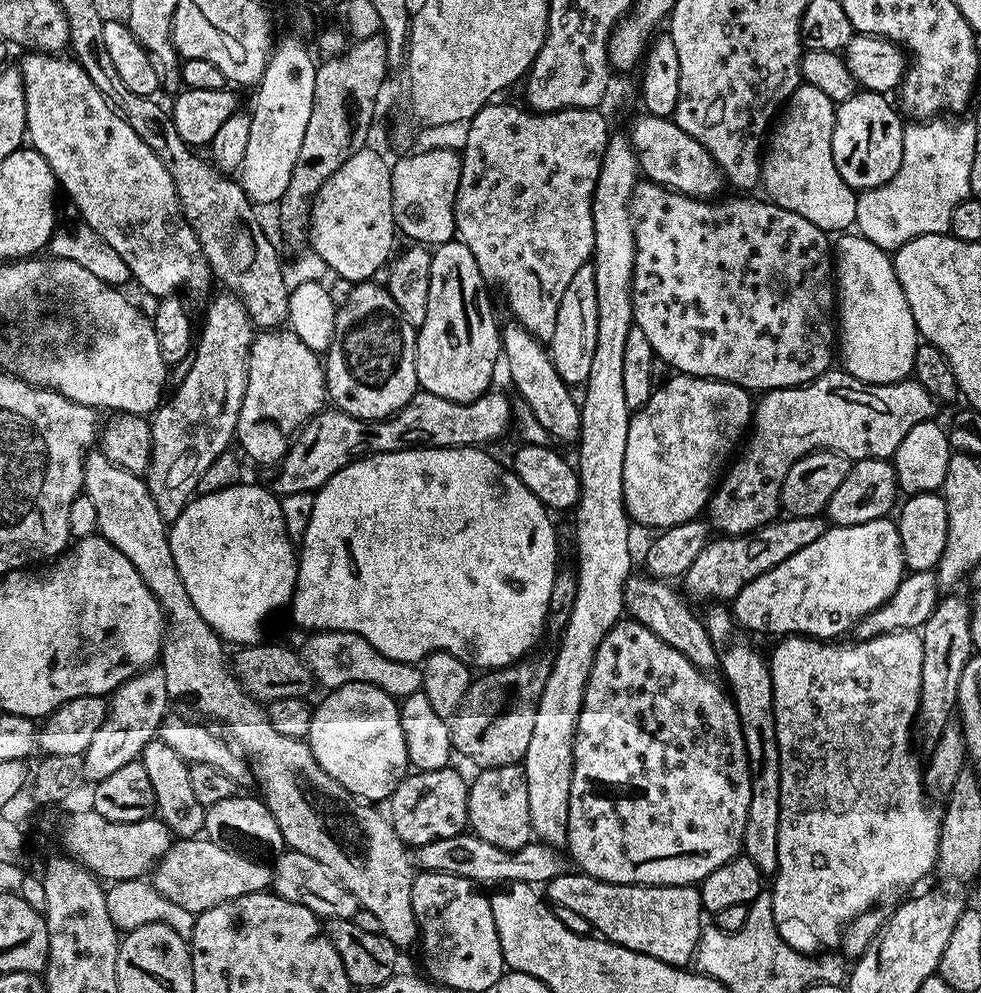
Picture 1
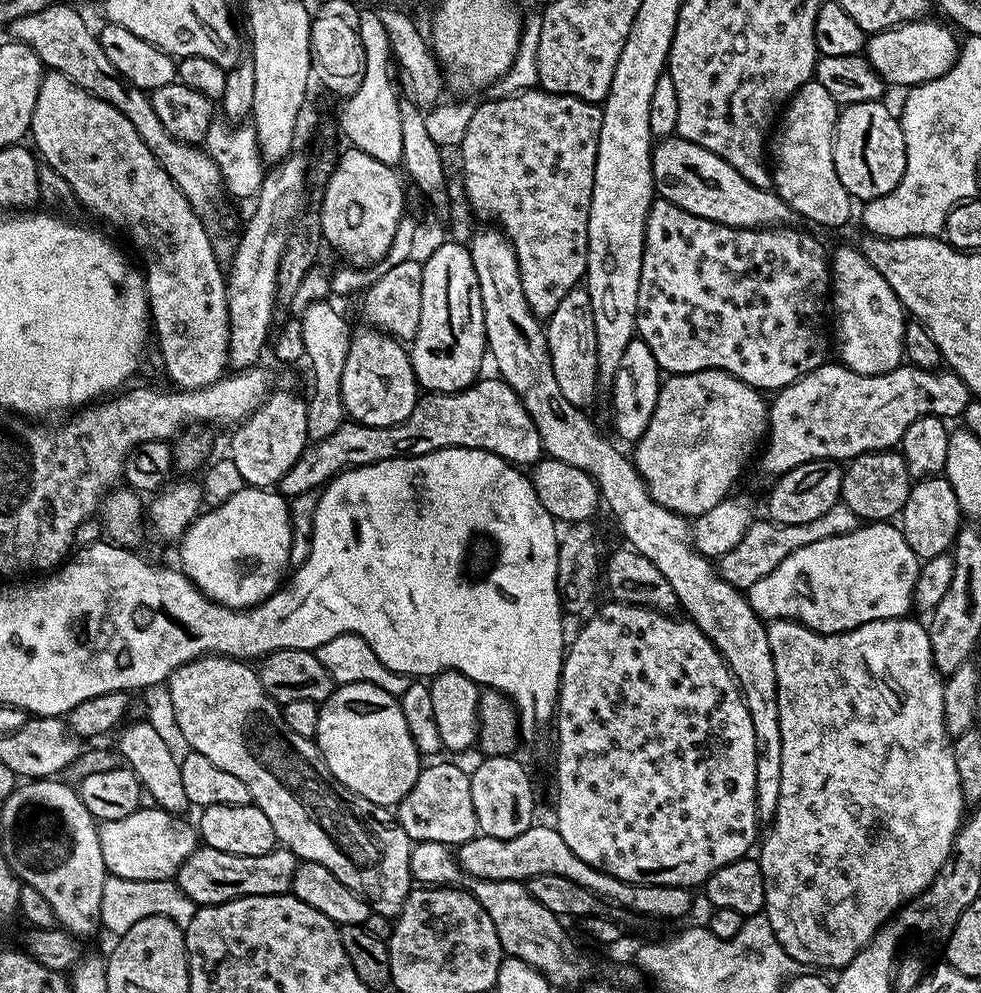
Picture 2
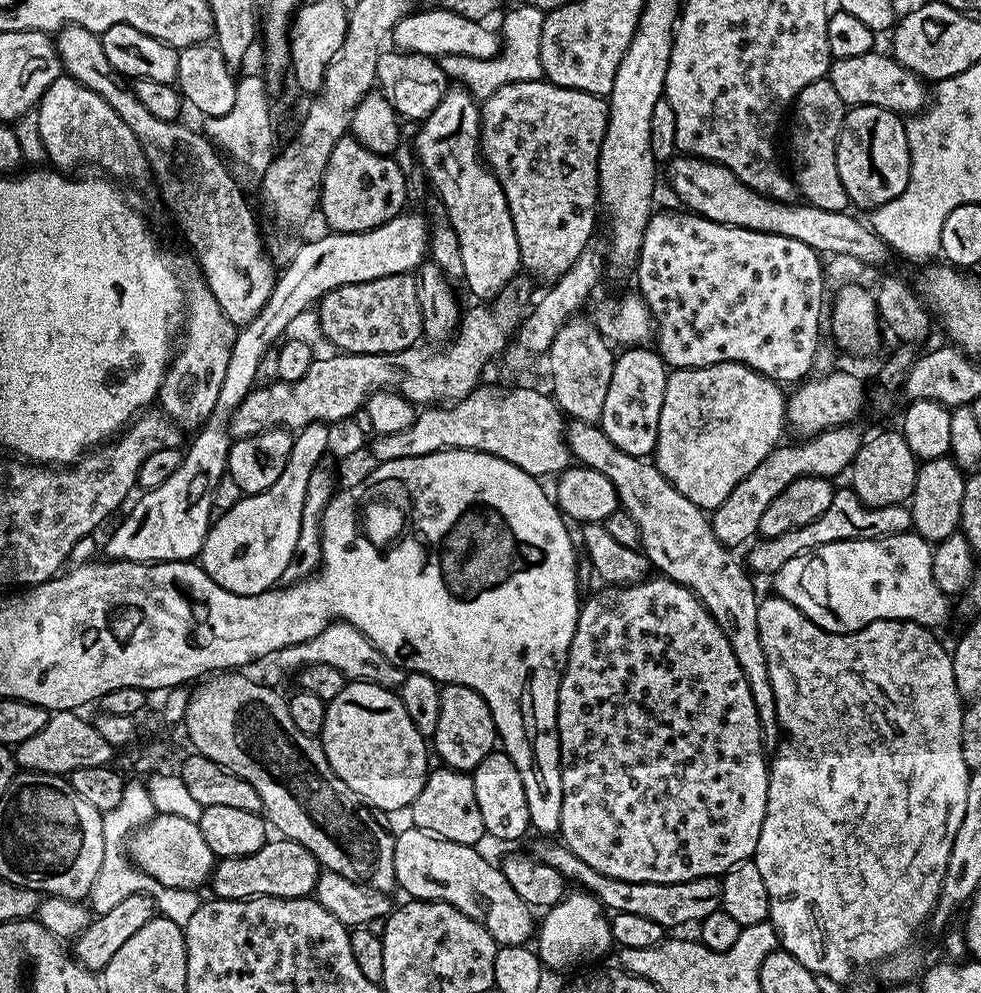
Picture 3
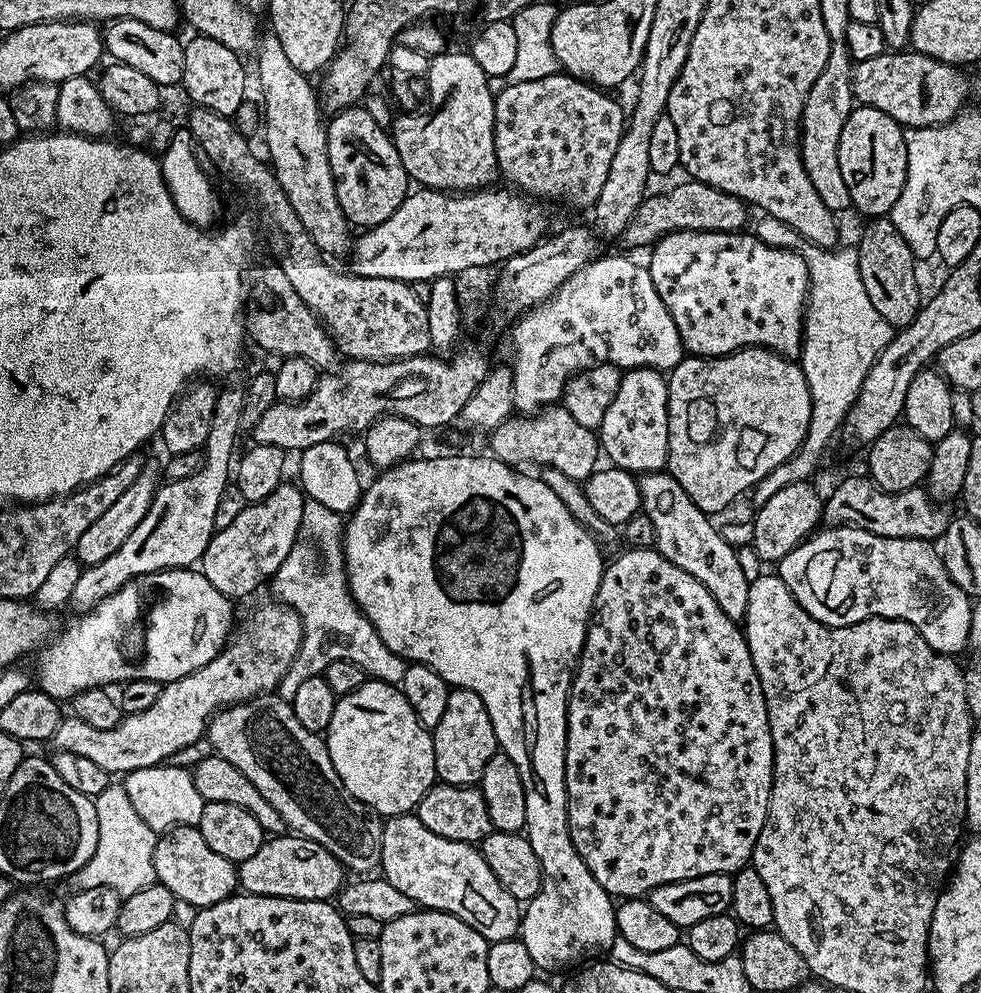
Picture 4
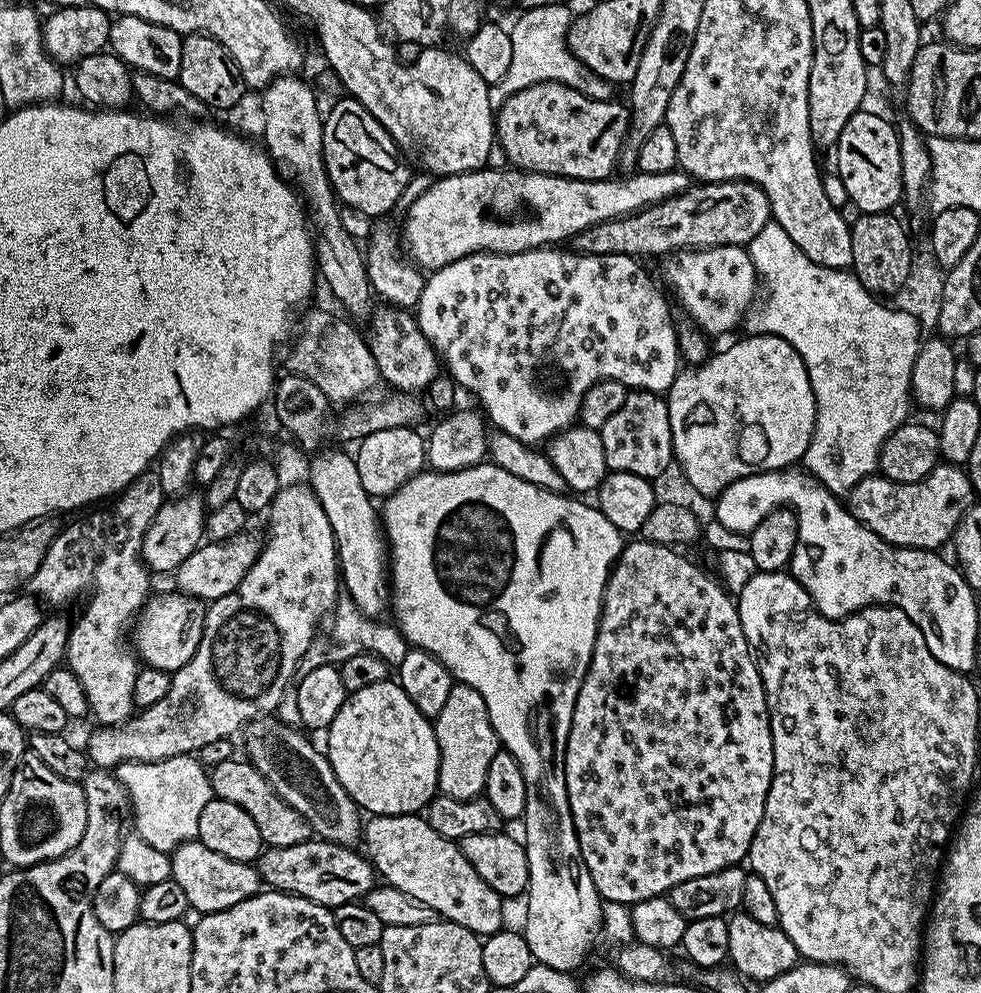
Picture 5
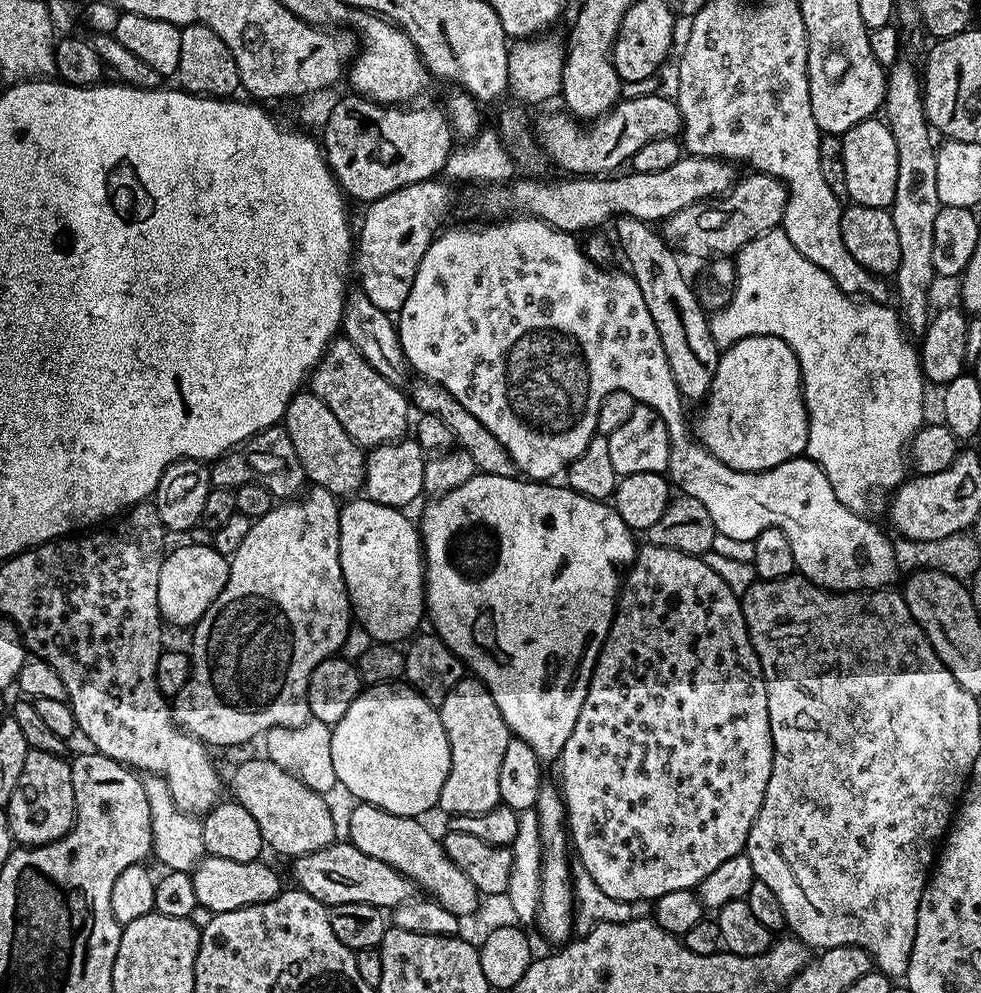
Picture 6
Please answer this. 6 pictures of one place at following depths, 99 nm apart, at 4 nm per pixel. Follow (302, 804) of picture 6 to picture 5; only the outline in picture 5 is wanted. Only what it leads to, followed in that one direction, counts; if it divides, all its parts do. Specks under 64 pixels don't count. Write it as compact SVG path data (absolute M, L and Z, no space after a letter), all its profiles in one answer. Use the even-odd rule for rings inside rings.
M247 759L220 760L210 768L212 794L217 800L234 802L234 806L242 806L254 823L258 826L258 834L262 834L265 845L269 848L282 846L298 846L298 842L306 842L313 835L312 827L262 778L262 774Z

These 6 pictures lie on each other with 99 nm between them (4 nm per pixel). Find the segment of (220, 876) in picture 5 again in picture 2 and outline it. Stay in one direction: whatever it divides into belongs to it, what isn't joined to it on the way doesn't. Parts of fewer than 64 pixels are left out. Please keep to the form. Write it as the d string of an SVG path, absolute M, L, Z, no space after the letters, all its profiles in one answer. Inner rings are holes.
M142 806L134 814L126 814L126 818L102 820L98 824L98 846L102 846L102 862L111 875L122 879L163 880L171 881L177 870L190 858L190 854L198 847L198 832L184 821L183 815L167 812L165 808Z

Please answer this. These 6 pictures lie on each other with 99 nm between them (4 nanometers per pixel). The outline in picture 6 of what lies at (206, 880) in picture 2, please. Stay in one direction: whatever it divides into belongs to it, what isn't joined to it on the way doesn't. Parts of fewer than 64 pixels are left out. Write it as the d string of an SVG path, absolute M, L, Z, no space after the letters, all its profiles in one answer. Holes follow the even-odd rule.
M333 842L322 850L302 854L291 861L292 876L296 879L295 887L301 892L310 894L325 906L340 903L368 903L383 910L397 908L402 902L413 899L414 885L401 872L362 854L351 842Z

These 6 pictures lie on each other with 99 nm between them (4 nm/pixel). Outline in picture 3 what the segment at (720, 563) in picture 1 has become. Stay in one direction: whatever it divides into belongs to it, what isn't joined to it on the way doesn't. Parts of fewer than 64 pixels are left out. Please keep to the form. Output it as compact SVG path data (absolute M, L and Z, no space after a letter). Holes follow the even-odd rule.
M850 486L837 487L833 491L830 506L826 506L826 510L822 510L822 514L818 514L818 518L814 518L814 522L806 522L806 526L802 526L798 530L778 534L778 538L757 539L747 549L749 552L746 564L757 577L759 577L758 575L772 576L775 572L782 571L791 560L798 559L800 555L801 559L818 546L826 546L830 542L846 542L847 540L877 540L883 536L893 536L899 532L909 531L911 527L912 510L908 504L871 508L862 502L862 498L858 498L858 494Z

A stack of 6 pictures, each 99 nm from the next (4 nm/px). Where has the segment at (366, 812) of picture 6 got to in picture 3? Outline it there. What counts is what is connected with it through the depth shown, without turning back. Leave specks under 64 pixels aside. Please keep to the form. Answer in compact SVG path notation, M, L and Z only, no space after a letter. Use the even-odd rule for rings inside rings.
M408 826L405 832L397 831L395 837L394 874L399 891L409 892L407 895L413 900L442 900L462 910L462 914L484 927L497 945L527 945L533 939L534 910L518 898L514 886L506 882L503 871L476 852L480 850L470 844L441 840L415 826Z

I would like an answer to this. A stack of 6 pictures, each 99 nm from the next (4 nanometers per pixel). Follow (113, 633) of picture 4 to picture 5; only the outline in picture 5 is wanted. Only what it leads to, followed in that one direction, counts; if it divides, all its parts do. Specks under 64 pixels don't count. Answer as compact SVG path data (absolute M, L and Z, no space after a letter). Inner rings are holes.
M172 590L169 596L153 595L148 603L144 605L139 613L138 619L134 624L134 648L138 653L139 659L147 667L157 668L169 674L177 672L194 654L200 646L200 639L204 637L204 619L206 617L205 601L196 599L195 596L187 595L179 590Z

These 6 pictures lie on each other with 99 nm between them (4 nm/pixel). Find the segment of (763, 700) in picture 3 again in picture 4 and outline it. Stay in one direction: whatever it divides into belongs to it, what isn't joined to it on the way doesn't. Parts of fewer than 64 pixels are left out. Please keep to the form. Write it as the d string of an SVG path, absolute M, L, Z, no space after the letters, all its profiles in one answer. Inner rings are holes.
M667 471L646 472L639 477L642 513L653 523L655 549L661 552L678 570L686 570L690 578L698 578L710 590L714 602L722 606L722 614L731 620L743 621L746 602L750 598L749 580L738 564L737 549L726 542L719 527L711 524L709 513L703 512L678 486Z

